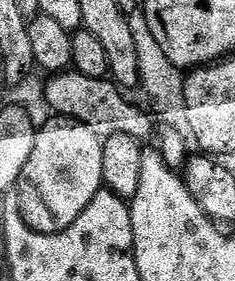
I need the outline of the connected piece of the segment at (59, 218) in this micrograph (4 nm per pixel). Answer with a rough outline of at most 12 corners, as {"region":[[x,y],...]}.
{"region":[[50,117],[22,179],[70,227],[103,190],[99,132]]}

